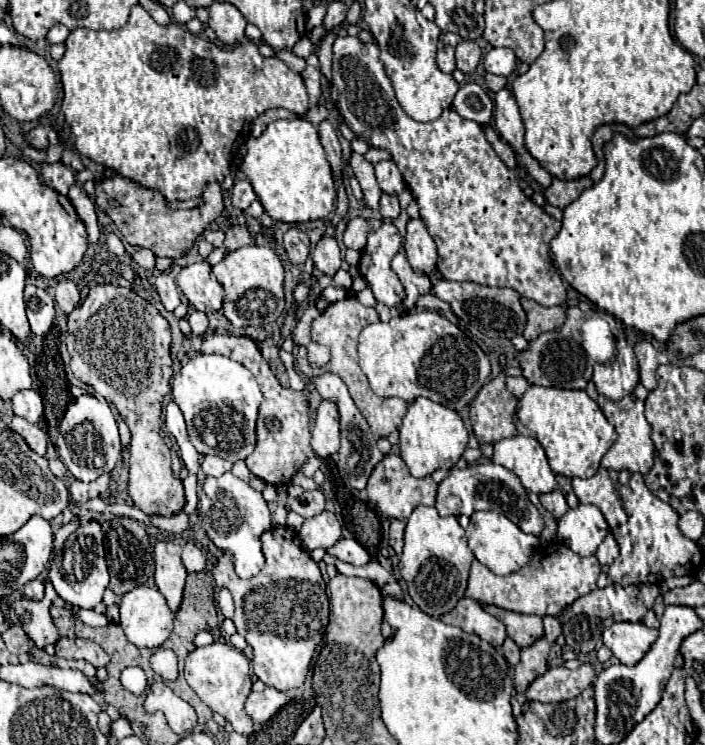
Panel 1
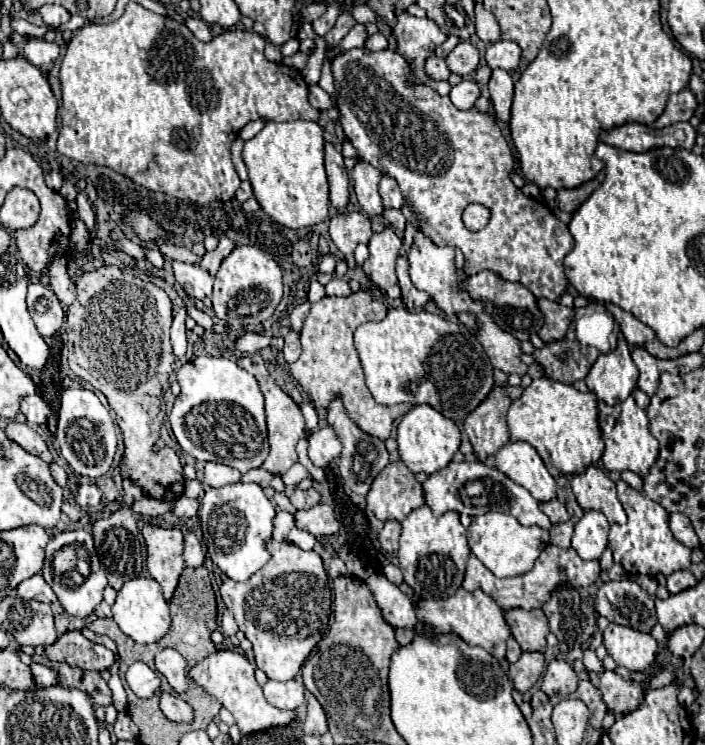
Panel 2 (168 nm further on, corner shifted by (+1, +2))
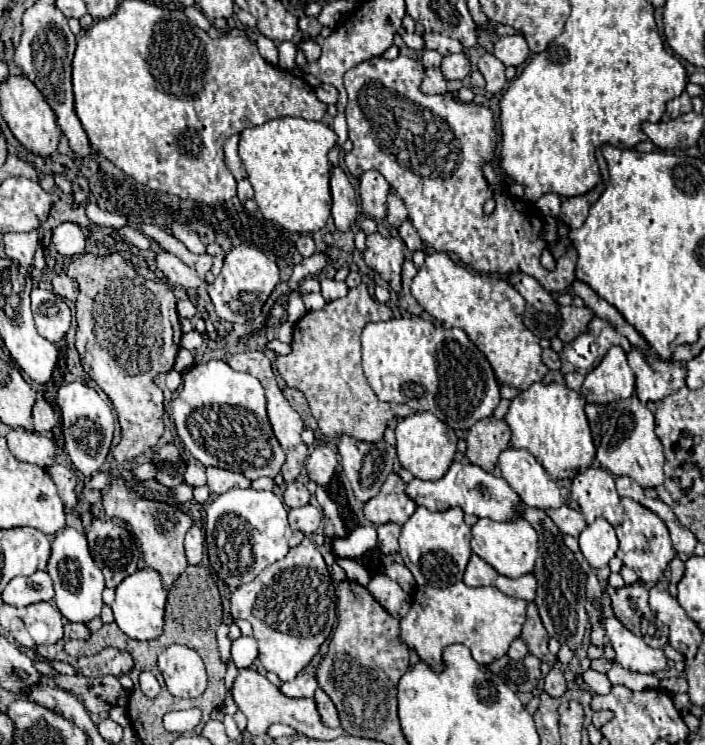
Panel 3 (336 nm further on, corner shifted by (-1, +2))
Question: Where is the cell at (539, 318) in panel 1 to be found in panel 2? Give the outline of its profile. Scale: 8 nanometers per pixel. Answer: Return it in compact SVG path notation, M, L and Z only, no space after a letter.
M538 299L540 311L544 313L544 325L538 331L538 337L542 341L556 341L562 339L570 327L570 321L574 317L574 309L560 305L558 301L548 301L548 299Z

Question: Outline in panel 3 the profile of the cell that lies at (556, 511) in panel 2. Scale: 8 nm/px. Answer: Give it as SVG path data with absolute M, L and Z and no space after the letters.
M562 505L562 507L558 507L558 509L548 509L546 513L548 513L548 515L552 517L552 521L560 527L560 531L566 533L566 535L578 537L578 535L582 533L582 529L586 529L584 515L578 513L578 511L574 511L574 509L570 509L568 505Z

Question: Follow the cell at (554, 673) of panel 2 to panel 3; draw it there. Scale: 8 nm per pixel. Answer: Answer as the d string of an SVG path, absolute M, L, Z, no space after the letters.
M550 669L550 673L544 679L544 691L552 697L560 697L566 691L566 679L558 669Z

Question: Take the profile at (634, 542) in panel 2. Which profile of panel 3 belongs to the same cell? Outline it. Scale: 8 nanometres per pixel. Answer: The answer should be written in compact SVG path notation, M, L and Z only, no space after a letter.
M622 499L622 507L624 507L624 523L616 527L616 535L620 539L620 549L616 552L616 556L624 565L635 571L640 581L657 582L668 567L668 563L676 557L676 551L668 535L668 527L658 515L654 515L650 509L642 507L632 499Z

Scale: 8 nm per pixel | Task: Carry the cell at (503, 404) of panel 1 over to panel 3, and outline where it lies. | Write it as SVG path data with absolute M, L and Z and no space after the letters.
M486 417L468 429L466 457L470 463L492 473L500 453L510 445L510 429L504 419Z

